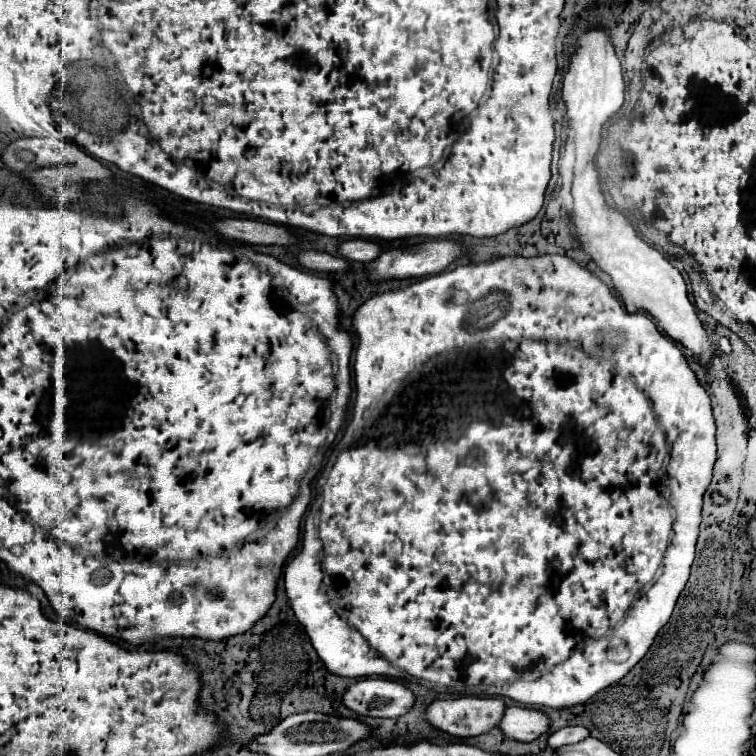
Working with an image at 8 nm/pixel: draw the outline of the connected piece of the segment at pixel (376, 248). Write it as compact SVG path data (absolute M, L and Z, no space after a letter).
M350 239L340 243L340 257L348 261L360 261L360 263L370 263L378 259L382 253L382 247L376 241L370 239Z

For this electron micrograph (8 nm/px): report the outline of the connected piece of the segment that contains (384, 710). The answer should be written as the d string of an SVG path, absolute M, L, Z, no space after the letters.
M364 679L344 693L344 705L364 717L400 717L412 709L414 701L414 693L394 679Z

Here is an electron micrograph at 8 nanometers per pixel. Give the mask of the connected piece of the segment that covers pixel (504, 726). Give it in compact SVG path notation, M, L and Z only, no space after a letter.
M508 707L502 721L498 723L500 731L516 741L534 741L540 735L548 733L550 719L546 713L528 709L528 707Z

